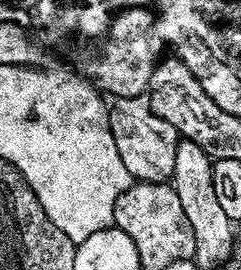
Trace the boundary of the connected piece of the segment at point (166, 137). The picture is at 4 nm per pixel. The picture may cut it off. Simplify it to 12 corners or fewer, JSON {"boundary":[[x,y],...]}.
{"boundary":[[149,96],[110,109],[116,151],[135,182],[174,177],[176,127]]}

